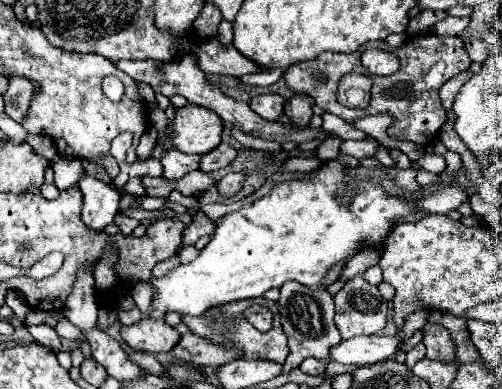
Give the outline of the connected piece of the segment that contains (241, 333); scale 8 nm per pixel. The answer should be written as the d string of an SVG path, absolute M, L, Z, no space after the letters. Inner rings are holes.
M257 298L257 300L237 300L237 302L229 302L229 304L221 304L215 308L209 308L203 316L189 316L183 314L181 322L197 336L207 338L213 344L221 344L225 348L235 348L241 352L243 360L271 360L271 362L279 362L283 364L289 348L287 348L287 340L285 334L281 332L281 324L279 324L279 312L277 312L277 304L265 298ZM253 304L263 304L273 312L273 326L267 332L259 332L253 324L247 322L247 318L243 316L243 312L253 306Z

